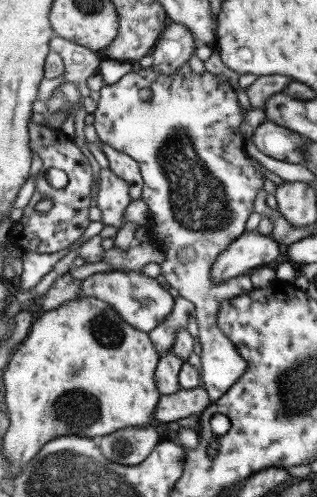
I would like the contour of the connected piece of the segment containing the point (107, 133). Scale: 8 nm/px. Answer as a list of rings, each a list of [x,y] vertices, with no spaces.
[[[152,65],[125,75],[117,83],[105,84],[94,113],[94,125],[100,139],[120,152],[130,154],[141,163],[146,181],[143,200],[153,213],[150,226],[156,234],[156,243],[167,255],[166,262],[162,265],[162,274],[181,296],[192,300],[196,306],[203,381],[214,403],[226,396],[250,367],[248,360],[240,354],[239,347],[220,326],[220,307],[226,300],[250,293],[255,289],[255,284],[250,275],[244,274],[229,278],[224,283],[216,283],[212,270],[219,256],[246,234],[248,220],[257,211],[258,196],[268,179],[260,170],[263,165],[246,150],[247,138],[242,129],[248,111],[240,106],[232,83],[218,82],[218,79],[218,76],[210,72],[203,76],[184,76],[180,72],[166,77]]]

